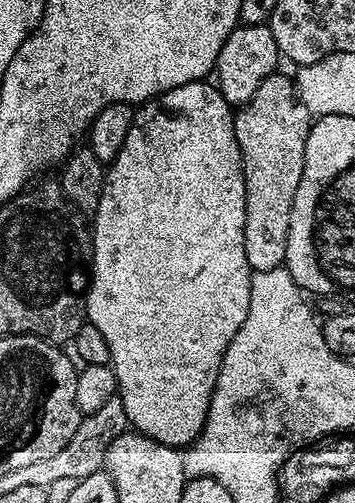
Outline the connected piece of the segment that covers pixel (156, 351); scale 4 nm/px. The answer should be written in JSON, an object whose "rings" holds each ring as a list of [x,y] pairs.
{"rings":[[[197,80],[184,86],[176,86],[164,94],[146,101],[134,113],[132,130],[128,130],[128,138],[124,138],[124,146],[120,146],[120,154],[106,168],[104,190],[98,195],[98,207],[92,213],[92,236],[94,232],[94,273],[90,276],[90,288],[85,289],[86,319],[100,334],[104,334],[104,342],[108,342],[110,351],[110,367],[114,369],[118,379],[117,399],[124,406],[129,427],[143,436],[152,438],[170,448],[185,449],[198,436],[210,414],[210,399],[216,386],[216,378],[220,374],[220,366],[224,362],[224,354],[236,338],[236,330],[244,326],[244,318],[248,318],[250,305],[250,277],[248,257],[244,254],[244,214],[246,213],[246,191],[244,190],[244,174],[242,173],[242,155],[236,142],[234,129],[234,112],[222,92],[213,83]]]}

